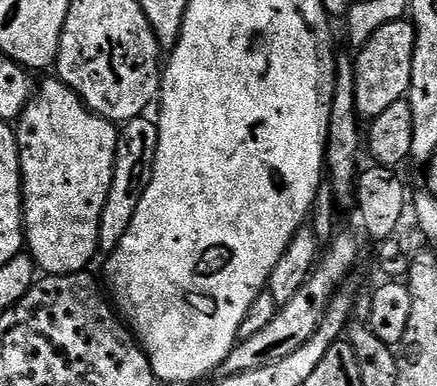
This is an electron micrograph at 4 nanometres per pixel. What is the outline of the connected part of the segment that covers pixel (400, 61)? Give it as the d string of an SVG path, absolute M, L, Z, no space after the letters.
M412 19L396 20L375 30L375 34L371 34L371 38L356 53L353 61L354 94L359 117L371 122L394 102L408 97L416 37L417 28Z

